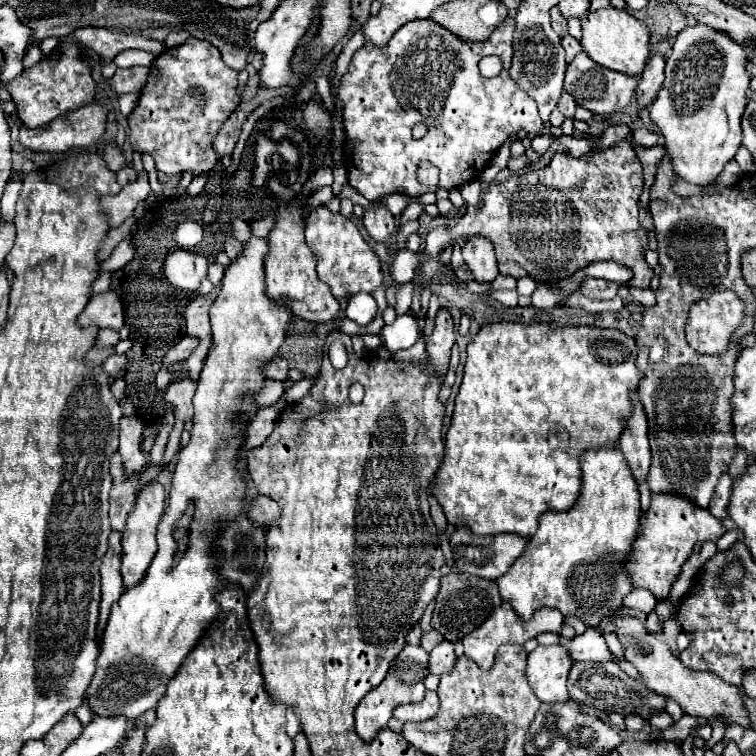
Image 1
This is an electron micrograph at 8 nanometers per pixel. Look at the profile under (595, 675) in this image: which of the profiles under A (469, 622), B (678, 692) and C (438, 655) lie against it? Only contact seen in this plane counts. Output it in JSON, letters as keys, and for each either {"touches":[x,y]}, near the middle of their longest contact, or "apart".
{"A":"apart","B":{"touches":[652,690]},"C":"apart"}

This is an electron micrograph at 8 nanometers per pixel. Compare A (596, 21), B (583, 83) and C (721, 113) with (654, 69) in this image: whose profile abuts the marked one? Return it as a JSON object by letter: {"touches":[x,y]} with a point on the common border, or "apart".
{"A":{"touches":[644,66]},"B":{"touches":[634,89]},"C":{"touches":[661,85]}}

